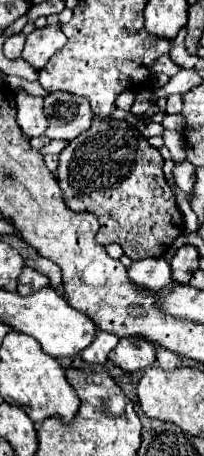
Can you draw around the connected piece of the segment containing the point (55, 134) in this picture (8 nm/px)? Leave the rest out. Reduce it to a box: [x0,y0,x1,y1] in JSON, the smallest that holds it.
[43,92,93,140]

